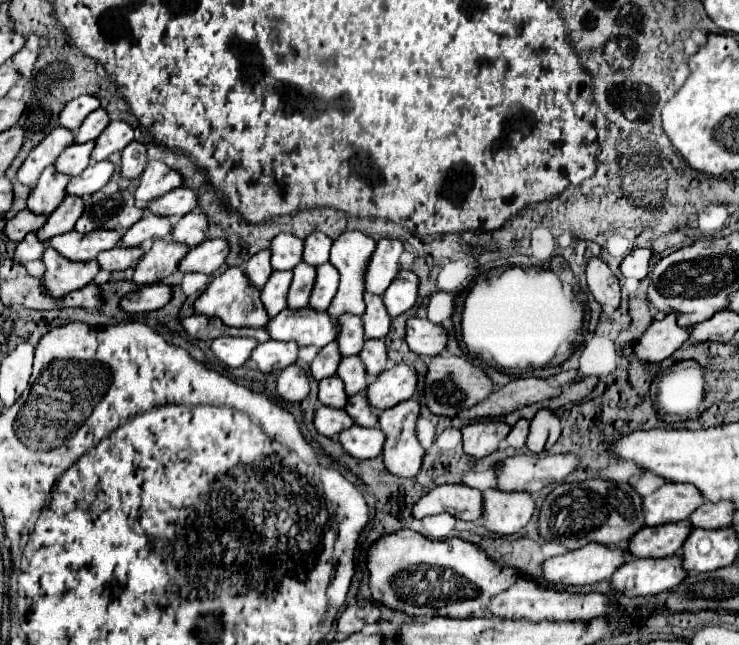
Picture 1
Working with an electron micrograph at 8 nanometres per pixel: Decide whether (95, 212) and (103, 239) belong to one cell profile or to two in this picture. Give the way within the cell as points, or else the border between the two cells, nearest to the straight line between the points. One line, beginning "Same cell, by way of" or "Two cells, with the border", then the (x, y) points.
Two cells, with the border (75, 229), (78, 232), (81, 232), (82, 234), (87, 234), (93, 232), (94, 230), (101, 229), (115, 230), (123, 233)

